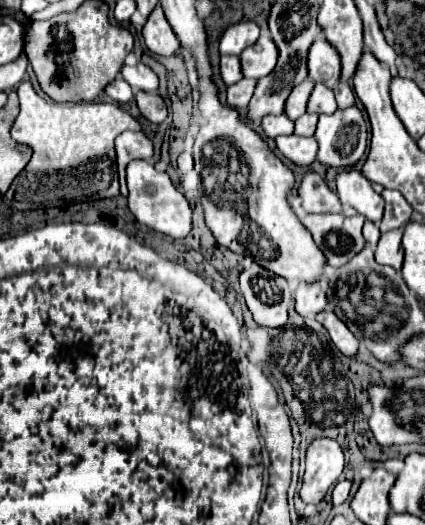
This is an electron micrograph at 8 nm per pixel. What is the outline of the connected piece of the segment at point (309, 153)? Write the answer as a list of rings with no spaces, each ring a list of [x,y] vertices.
[[[300,135],[276,137],[276,147],[286,159],[304,167],[308,167],[316,159],[318,151],[318,143],[314,137],[300,137]]]

